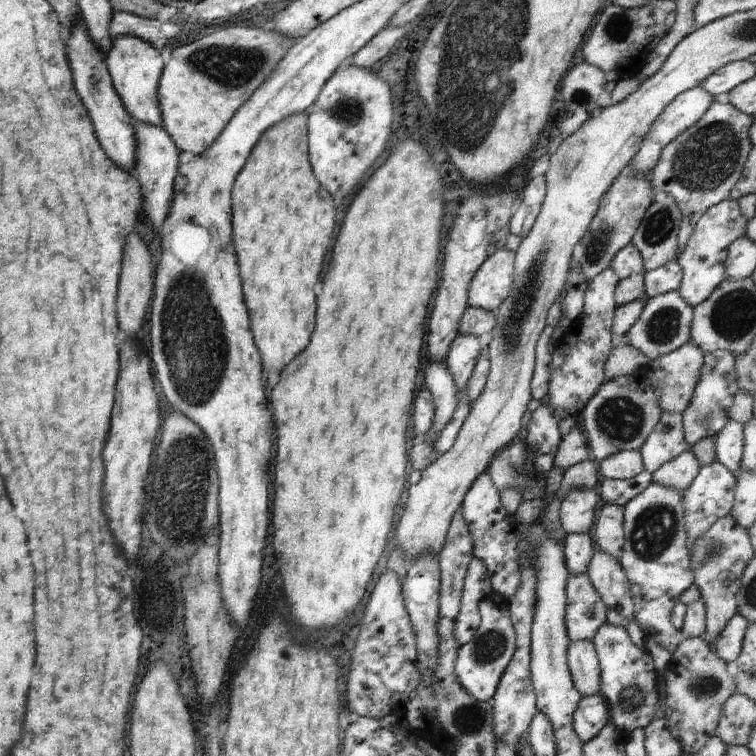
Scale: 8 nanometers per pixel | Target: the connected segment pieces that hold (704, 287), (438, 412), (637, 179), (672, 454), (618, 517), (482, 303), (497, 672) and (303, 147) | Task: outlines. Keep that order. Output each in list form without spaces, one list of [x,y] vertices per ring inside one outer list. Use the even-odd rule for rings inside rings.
[[[732,199],[711,206],[700,217],[688,238],[686,248],[677,258],[683,272],[683,279],[677,291],[690,306],[695,307],[704,302],[725,279],[725,261],[729,246],[746,235],[748,221],[748,218],[741,213],[739,202]]]
[[[436,361],[434,364],[426,366],[424,382],[433,399],[435,418],[433,428],[426,435],[420,436],[420,440],[431,444],[454,415],[457,406],[457,391],[452,376],[442,361]]]
[[[620,174],[608,188],[608,192],[602,196],[598,212],[579,243],[583,247],[583,251],[582,258],[578,260],[577,264],[580,264],[582,275],[588,281],[596,278],[600,272],[608,268],[612,258],[618,254],[619,250],[631,244],[638,224],[653,201],[652,194],[649,194],[649,191],[653,192],[652,186],[646,176],[648,174],[640,174],[640,176],[634,176],[634,174],[622,176]]]
[[[664,413],[639,452],[645,471],[654,473],[664,464],[690,450],[683,434],[683,418],[678,413]]]
[[[601,503],[592,529],[596,548],[620,559],[624,545],[623,507],[613,503]]]
[[[500,248],[482,263],[468,286],[468,307],[494,312],[510,294],[515,251]]]
[[[500,594],[487,595],[478,604],[481,617],[474,639],[460,646],[454,662],[455,678],[476,701],[488,702],[496,693],[501,677],[516,652],[515,631],[510,623],[509,600]]]
[[[306,113],[294,114],[269,127],[252,148],[246,166],[232,188],[232,240],[254,344],[266,372],[280,372],[308,346],[316,326],[316,296],[312,294],[312,288],[320,280],[326,252],[334,246],[334,204],[330,194],[326,194],[312,174],[307,135]]]

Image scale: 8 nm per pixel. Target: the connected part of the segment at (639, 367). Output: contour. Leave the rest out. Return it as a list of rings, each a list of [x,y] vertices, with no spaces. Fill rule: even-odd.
[[[631,345],[614,346],[604,366],[605,381],[640,373],[649,362],[642,352]]]

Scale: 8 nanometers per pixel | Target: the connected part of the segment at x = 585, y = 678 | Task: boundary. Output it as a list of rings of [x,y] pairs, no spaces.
[[[570,641],[567,664],[574,687],[582,697],[600,694],[601,671],[595,645],[591,641]]]

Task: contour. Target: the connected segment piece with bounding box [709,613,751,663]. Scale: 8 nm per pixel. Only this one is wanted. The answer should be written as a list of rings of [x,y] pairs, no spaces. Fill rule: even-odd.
[[[737,613],[726,624],[716,641],[709,645],[710,648],[725,663],[736,661],[740,657],[744,636],[750,624],[750,621]]]

